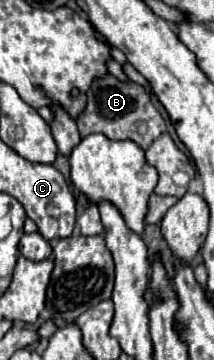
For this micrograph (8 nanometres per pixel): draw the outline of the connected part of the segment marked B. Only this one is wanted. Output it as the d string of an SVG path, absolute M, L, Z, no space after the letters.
M113 75L93 79L93 85L87 89L87 105L77 115L77 127L81 137L91 133L103 133L109 139L131 139L139 143L143 149L151 145L161 133L165 133L165 121L161 113L153 107L151 95L143 85L133 81L121 81Z

